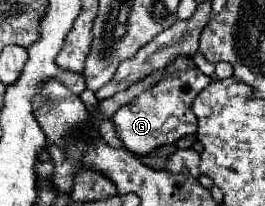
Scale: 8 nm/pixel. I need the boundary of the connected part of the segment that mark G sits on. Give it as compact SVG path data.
M177 57L177 59L179 65L177 61L167 65L167 69L175 69L171 75L167 75L167 79L161 79L157 85L153 85L149 91L137 97L131 105L123 105L113 115L117 137L135 155L149 155L153 149L161 145L169 145L181 137L197 133L197 117L191 111L191 105L197 93L211 83L211 77L201 73L191 57Z

